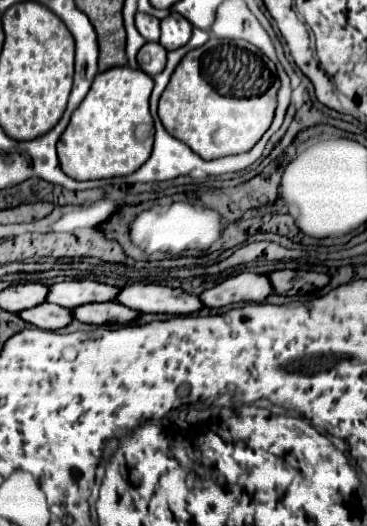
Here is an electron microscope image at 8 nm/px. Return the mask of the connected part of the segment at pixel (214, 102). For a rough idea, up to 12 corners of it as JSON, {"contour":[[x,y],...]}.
{"contour":[[244,40],[190,50],[160,96],[200,158],[248,152],[280,80]]}

